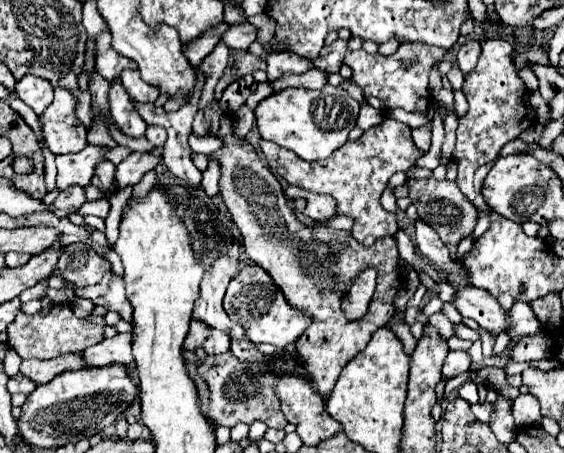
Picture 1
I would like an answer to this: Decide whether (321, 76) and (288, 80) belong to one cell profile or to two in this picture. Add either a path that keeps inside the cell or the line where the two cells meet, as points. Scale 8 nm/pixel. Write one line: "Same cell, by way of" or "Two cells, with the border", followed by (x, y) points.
Same cell, by way of (304, 80)

